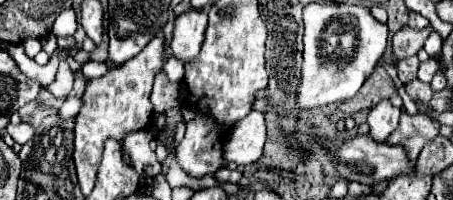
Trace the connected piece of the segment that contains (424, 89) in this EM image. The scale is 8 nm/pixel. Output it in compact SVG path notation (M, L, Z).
M414 79L414 81L410 81L410 83L406 85L406 93L408 93L410 97L414 97L420 105L432 109L432 107L430 107L430 99L434 97L436 91L430 87L430 83L424 83L424 81L420 81L420 79Z

